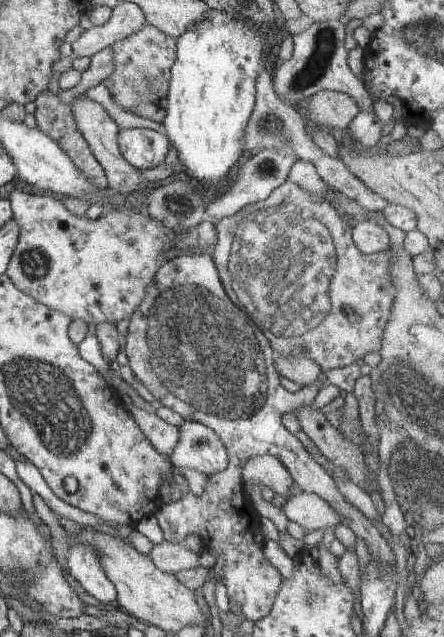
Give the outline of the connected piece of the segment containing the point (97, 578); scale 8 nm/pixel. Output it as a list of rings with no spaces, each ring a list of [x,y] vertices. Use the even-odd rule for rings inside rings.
[[[71,544],[68,569],[95,600],[109,604],[116,600],[116,588],[105,574],[96,552],[88,545]]]

